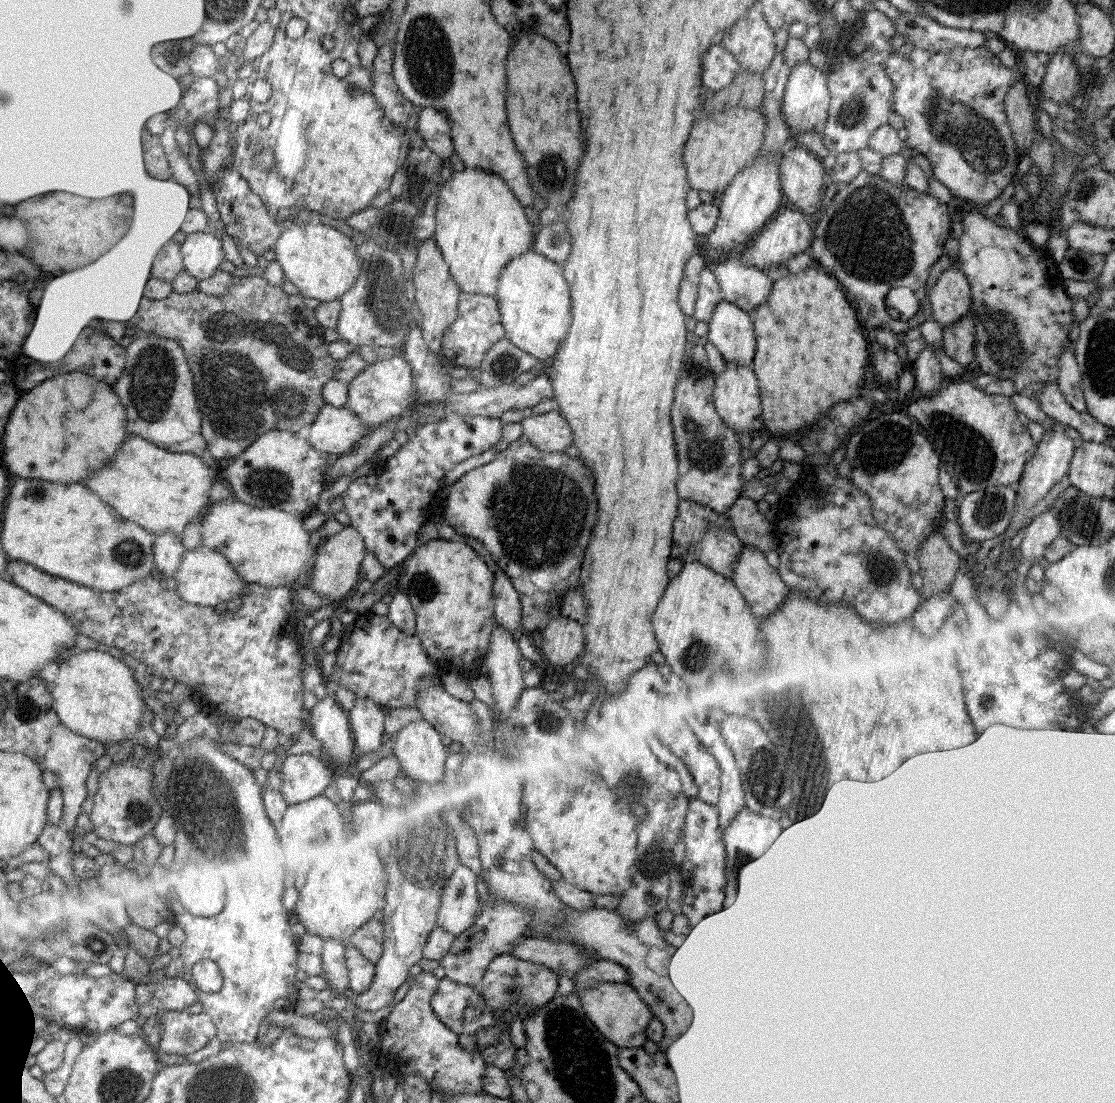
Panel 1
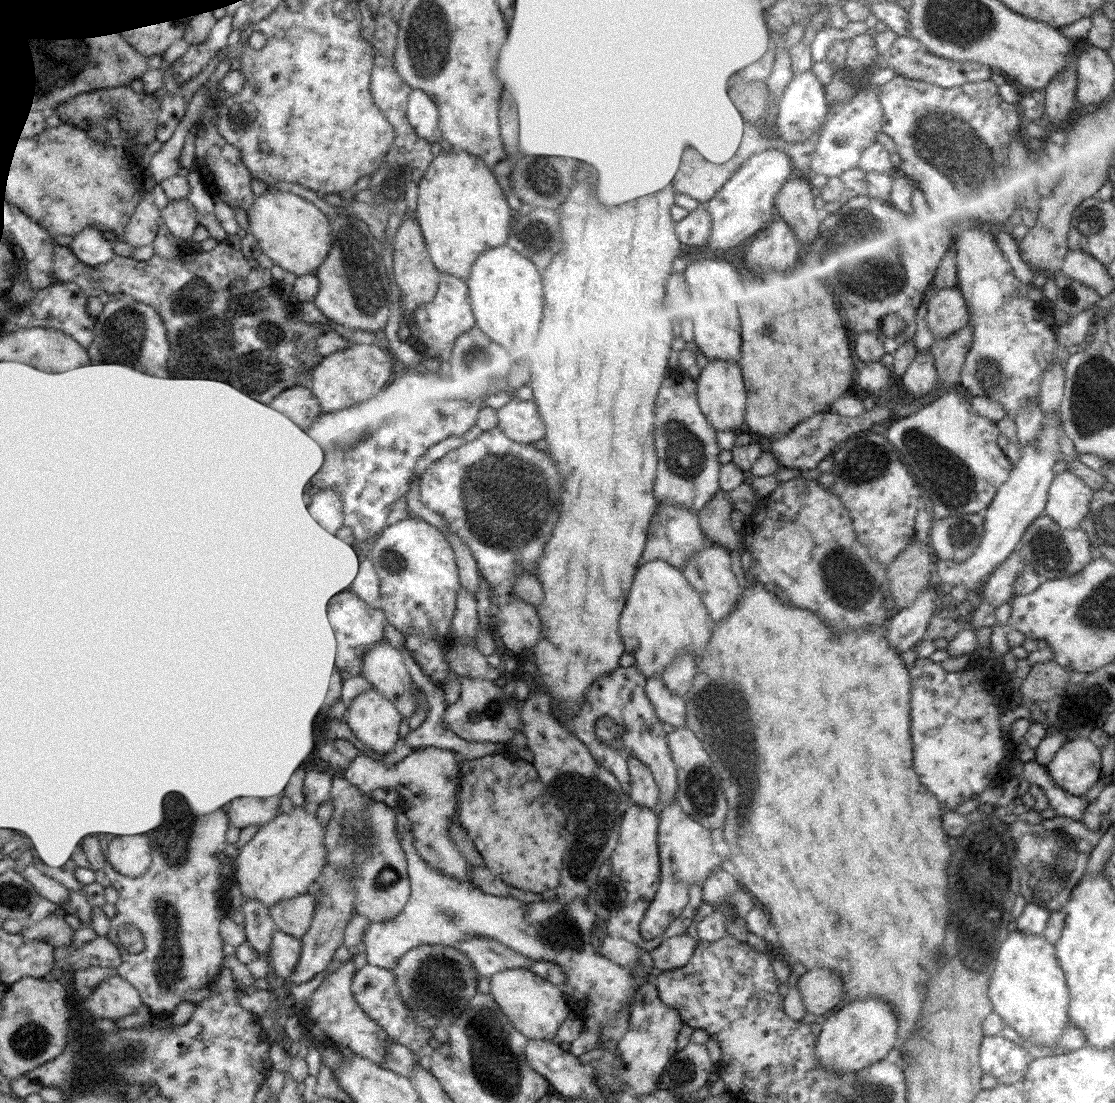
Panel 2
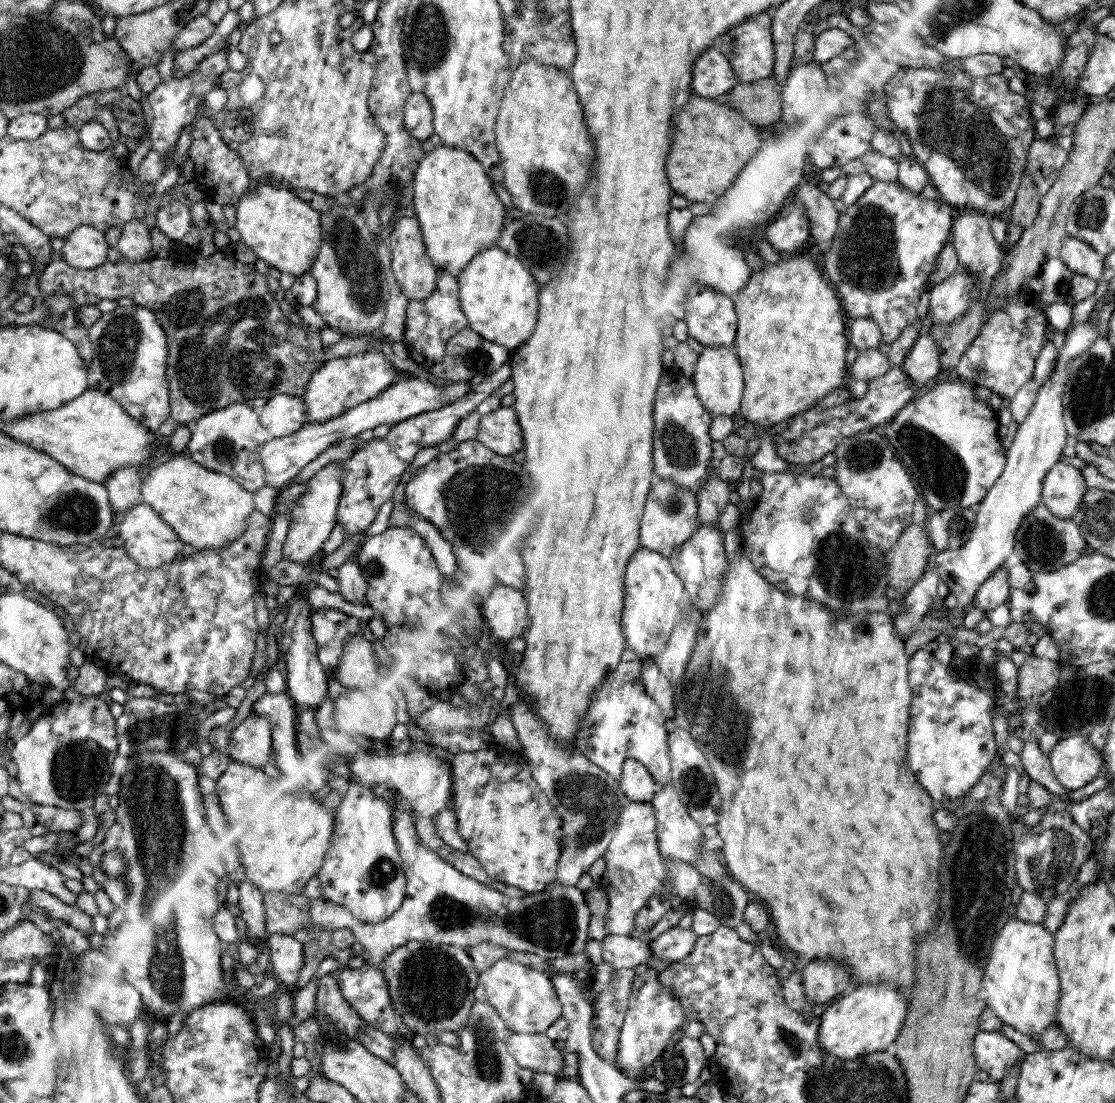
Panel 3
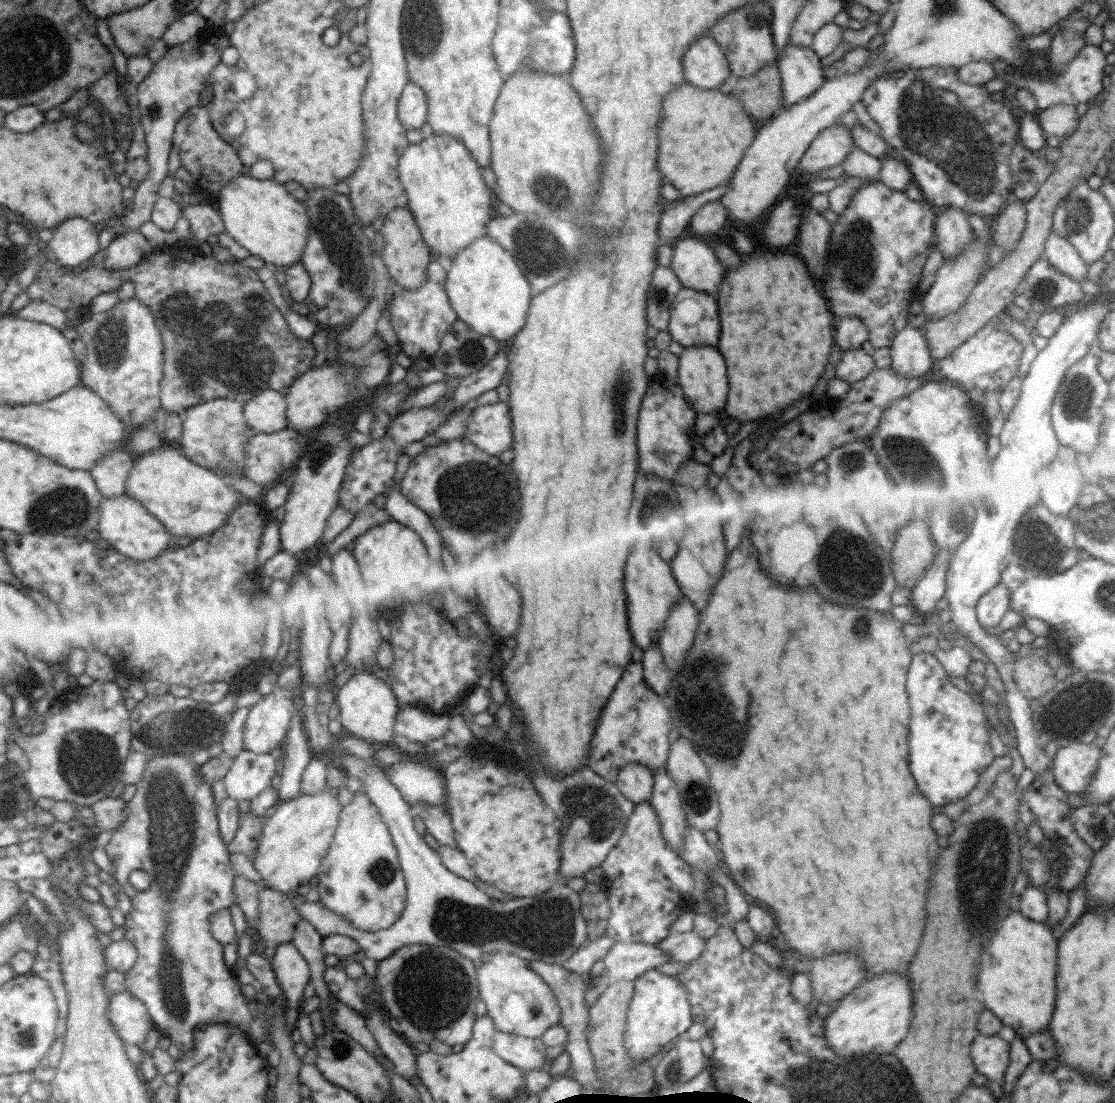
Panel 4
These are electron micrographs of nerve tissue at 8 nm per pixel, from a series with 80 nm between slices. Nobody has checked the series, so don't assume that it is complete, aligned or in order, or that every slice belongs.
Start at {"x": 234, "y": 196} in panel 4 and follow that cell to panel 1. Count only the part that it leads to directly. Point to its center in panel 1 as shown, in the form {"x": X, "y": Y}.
{"x": 323, "y": 263}

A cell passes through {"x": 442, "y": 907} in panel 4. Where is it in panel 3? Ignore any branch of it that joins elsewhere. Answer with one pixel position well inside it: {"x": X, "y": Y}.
{"x": 442, "y": 906}

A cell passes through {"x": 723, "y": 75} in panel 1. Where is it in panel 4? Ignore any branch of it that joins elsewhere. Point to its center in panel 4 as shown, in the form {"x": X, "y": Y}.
{"x": 708, "y": 65}

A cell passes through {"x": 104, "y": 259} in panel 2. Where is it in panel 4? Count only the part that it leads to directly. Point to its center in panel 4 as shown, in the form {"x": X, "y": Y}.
{"x": 75, "y": 242}

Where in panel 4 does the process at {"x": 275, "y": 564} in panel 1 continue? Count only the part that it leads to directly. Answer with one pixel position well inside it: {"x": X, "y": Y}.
{"x": 193, "y": 502}

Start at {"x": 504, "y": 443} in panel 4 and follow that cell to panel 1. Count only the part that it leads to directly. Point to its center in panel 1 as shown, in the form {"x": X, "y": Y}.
{"x": 550, "y": 431}

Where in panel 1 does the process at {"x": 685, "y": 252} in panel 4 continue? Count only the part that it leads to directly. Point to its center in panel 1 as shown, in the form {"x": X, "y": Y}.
{"x": 748, "y": 289}

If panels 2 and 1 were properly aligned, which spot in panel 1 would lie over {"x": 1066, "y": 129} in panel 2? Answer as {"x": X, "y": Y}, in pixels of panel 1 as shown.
{"x": 1068, "y": 87}

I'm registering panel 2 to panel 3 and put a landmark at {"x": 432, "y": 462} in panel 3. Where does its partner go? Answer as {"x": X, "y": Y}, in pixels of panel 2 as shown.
{"x": 444, "y": 453}

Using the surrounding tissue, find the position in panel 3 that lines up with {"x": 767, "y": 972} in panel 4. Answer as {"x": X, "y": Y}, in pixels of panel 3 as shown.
{"x": 764, "y": 967}

